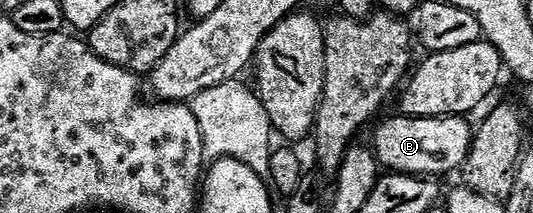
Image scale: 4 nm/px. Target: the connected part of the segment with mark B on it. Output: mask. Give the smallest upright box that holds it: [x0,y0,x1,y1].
[370,115,473,179]

